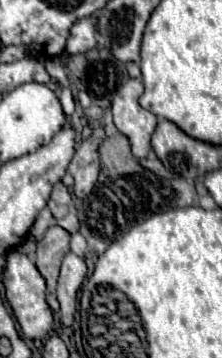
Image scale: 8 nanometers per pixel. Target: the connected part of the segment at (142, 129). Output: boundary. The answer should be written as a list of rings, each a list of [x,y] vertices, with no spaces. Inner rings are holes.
[[[129,79],[113,97],[113,121],[121,133],[131,141],[133,155],[145,159],[151,153],[151,135],[157,127],[157,117],[139,105],[143,93],[143,83],[139,79]]]

